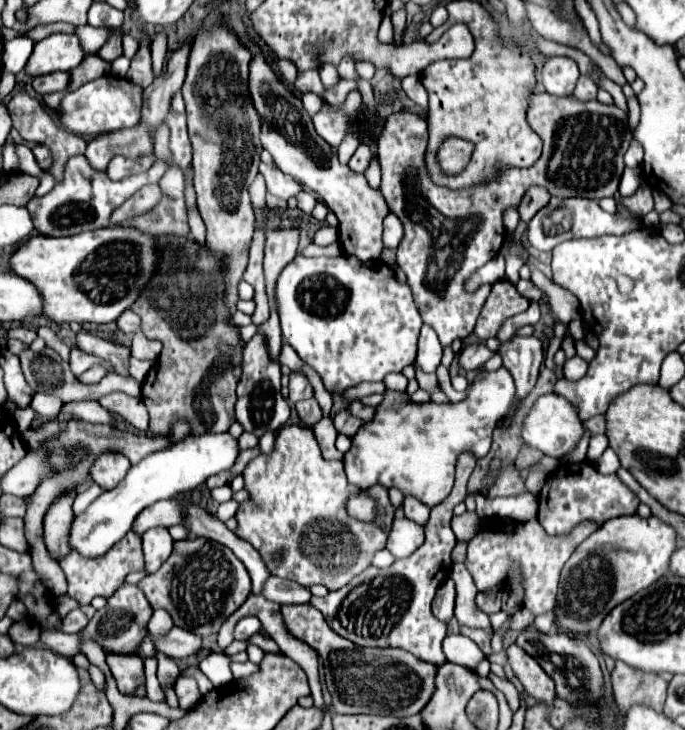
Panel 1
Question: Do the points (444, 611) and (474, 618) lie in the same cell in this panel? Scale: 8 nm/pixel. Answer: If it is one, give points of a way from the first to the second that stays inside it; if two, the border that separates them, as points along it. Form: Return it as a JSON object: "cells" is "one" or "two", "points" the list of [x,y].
{"cells":"two","points":[[450,577],[455,581],[456,584],[456,602],[454,608],[454,618]]}

